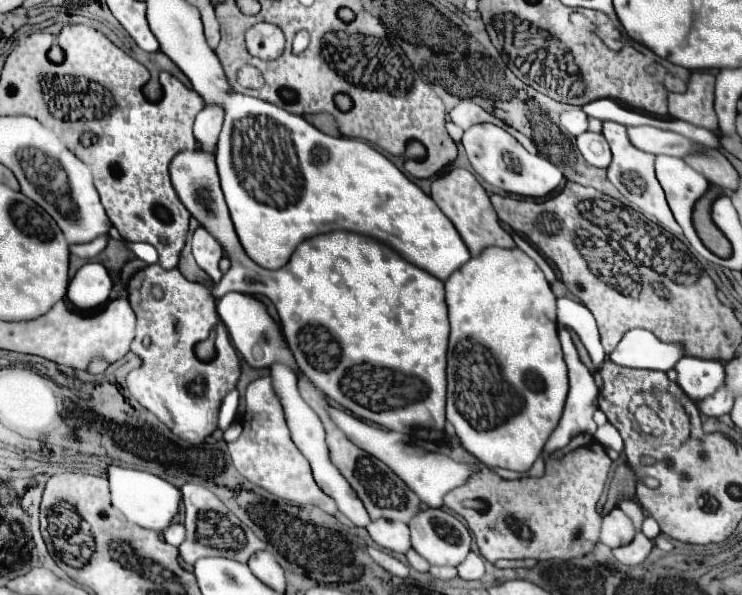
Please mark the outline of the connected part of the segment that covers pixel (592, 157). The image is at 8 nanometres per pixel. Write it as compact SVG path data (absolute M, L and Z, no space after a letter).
M584 132L576 138L576 144L588 164L592 164L596 168L608 168L612 154L610 154L610 146L602 134Z

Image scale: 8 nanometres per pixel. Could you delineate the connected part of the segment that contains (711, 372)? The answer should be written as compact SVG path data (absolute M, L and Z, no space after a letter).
M684 356L680 364L676 364L678 386L692 398L704 398L712 392L712 380L715 389L724 385L725 371L720 360L700 360L692 356Z

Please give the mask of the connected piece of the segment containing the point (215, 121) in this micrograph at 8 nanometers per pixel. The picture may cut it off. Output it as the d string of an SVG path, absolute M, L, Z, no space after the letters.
M208 104L200 110L194 124L194 136L200 142L200 148L206 152L214 152L220 128L224 124L224 110L216 104Z

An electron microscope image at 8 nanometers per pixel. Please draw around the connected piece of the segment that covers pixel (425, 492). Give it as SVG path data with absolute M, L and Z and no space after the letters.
M330 408L330 416L338 424L338 428L350 438L350 442L354 442L358 448L366 450L368 454L382 460L388 468L392 468L392 472L396 472L396 476L400 476L400 480L404 480L404 484L408 484L408 488L412 488L412 492L416 492L416 496L420 496L420 500L430 508L440 508L444 494L448 494L456 486L462 486L474 470L472 466L468 468L468 464L460 464L448 456L432 454L418 446L412 446L406 442L406 436L392 430L384 430L374 424L366 424L338 408Z

